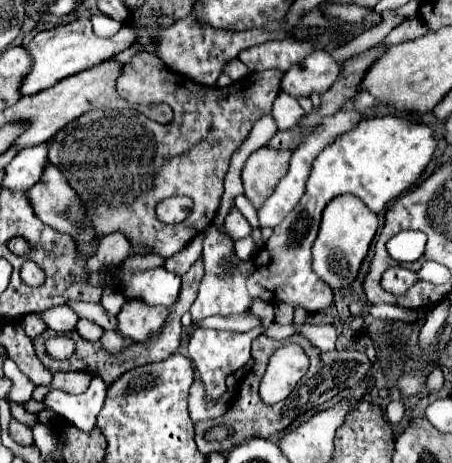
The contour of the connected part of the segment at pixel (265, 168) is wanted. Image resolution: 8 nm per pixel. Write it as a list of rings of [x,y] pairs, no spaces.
[[[261,147],[249,155],[241,171],[241,179],[245,195],[255,207],[263,205],[263,201],[271,195],[279,179],[287,173],[289,159],[291,151],[273,149],[273,147]]]

